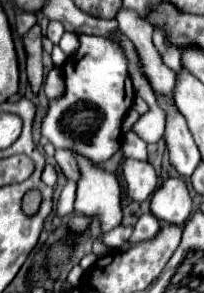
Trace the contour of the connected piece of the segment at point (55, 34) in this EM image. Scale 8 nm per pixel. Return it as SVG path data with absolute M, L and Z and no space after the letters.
M50 20L50 22L48 22L48 28L46 28L46 36L48 36L54 44L58 44L58 40L62 38L62 34L64 34L64 26L62 26L58 20Z

